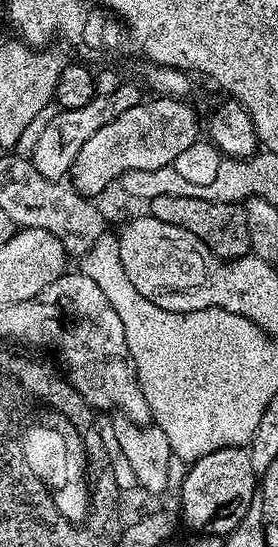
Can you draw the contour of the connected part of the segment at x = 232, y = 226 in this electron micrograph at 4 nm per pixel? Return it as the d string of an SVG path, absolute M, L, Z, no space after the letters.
M158 195L158 199L146 202L146 213L154 219L162 219L162 223L174 223L174 227L190 231L190 235L206 243L214 256L225 261L247 257L252 252L243 204L214 203L210 199L194 199L190 195Z

